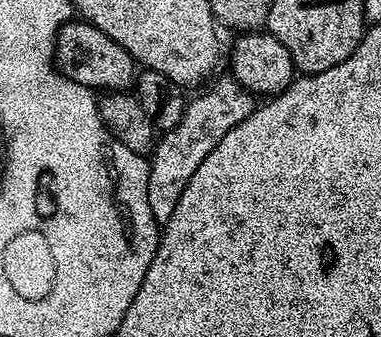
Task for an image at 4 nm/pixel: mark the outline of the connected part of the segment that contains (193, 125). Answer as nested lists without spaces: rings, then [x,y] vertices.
[[[225,75],[207,93],[184,106],[181,121],[177,121],[172,131],[162,132],[149,159],[151,172],[147,186],[149,209],[153,209],[156,223],[162,225],[173,217],[173,209],[177,209],[177,201],[181,201],[181,193],[185,185],[189,185],[193,173],[197,173],[201,161],[213,153],[217,141],[221,141],[229,129],[241,125],[241,121],[251,115],[254,107],[255,99],[251,92],[232,76]]]

